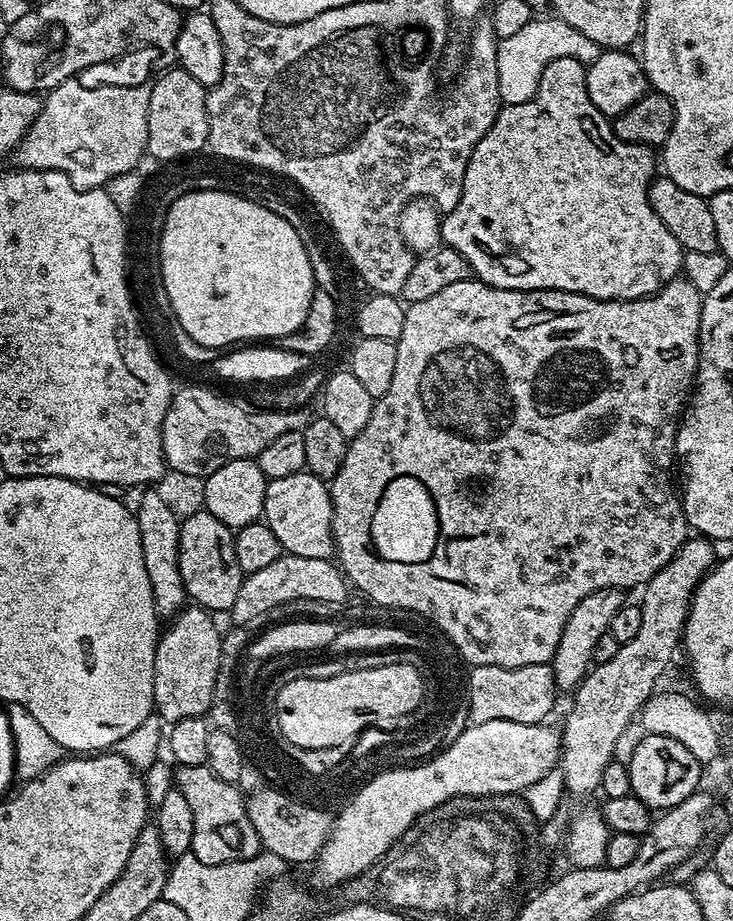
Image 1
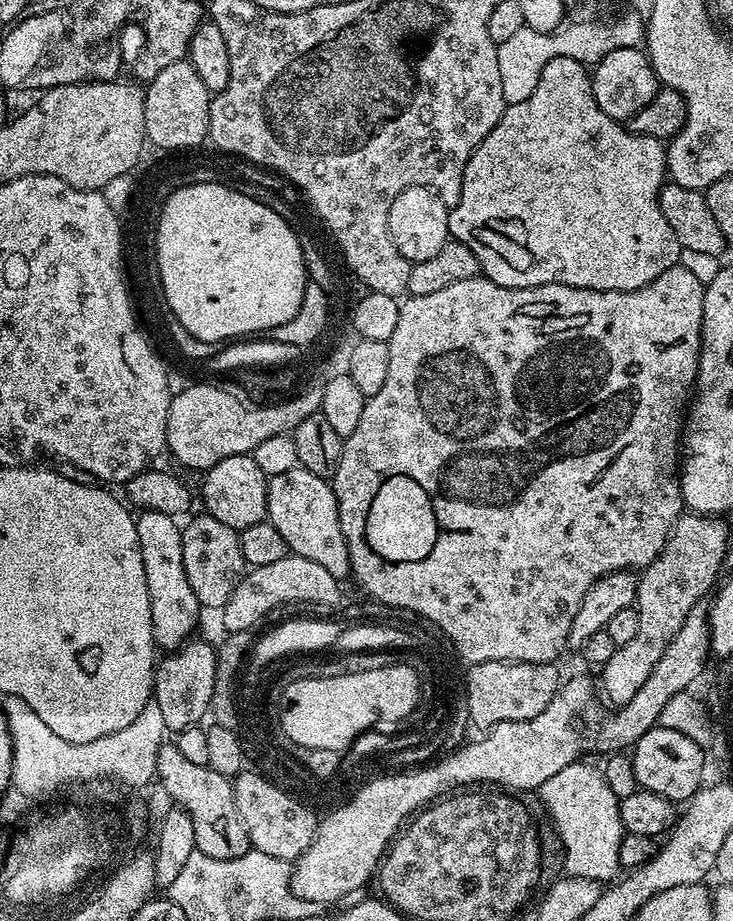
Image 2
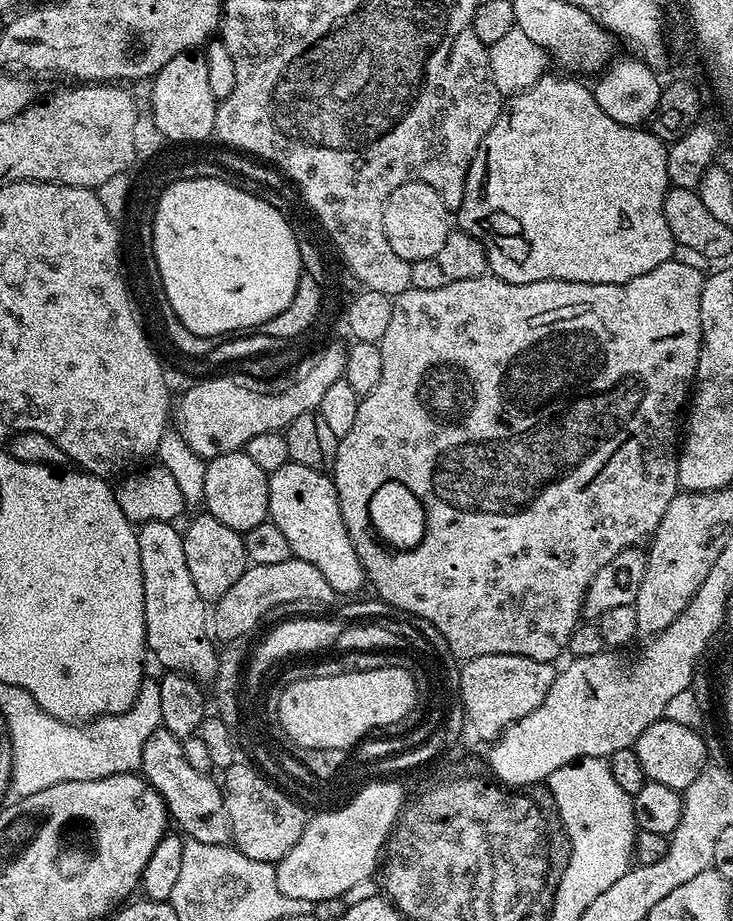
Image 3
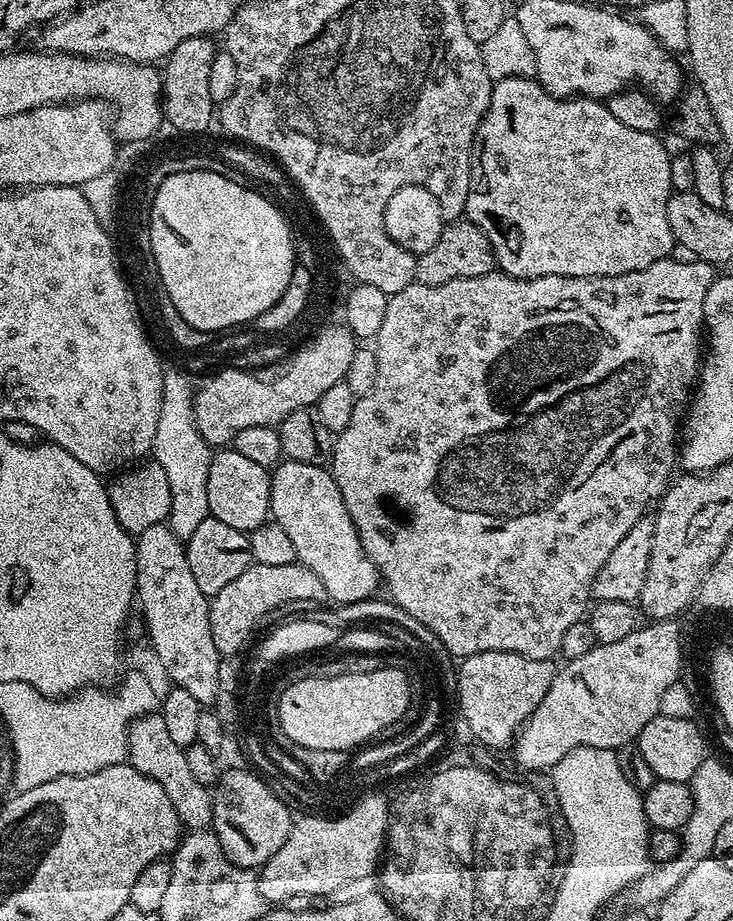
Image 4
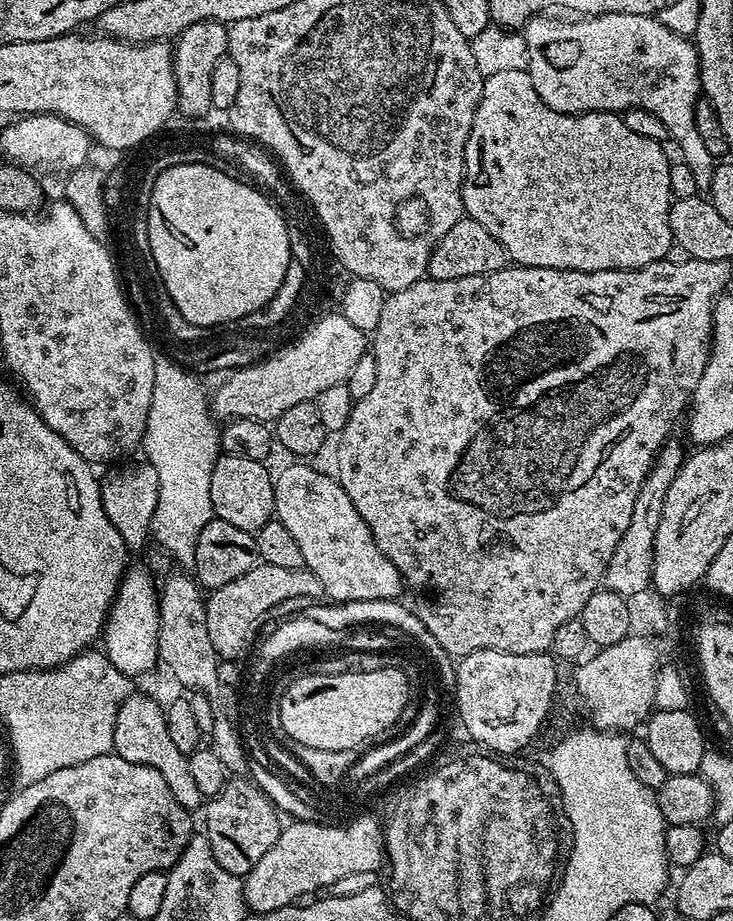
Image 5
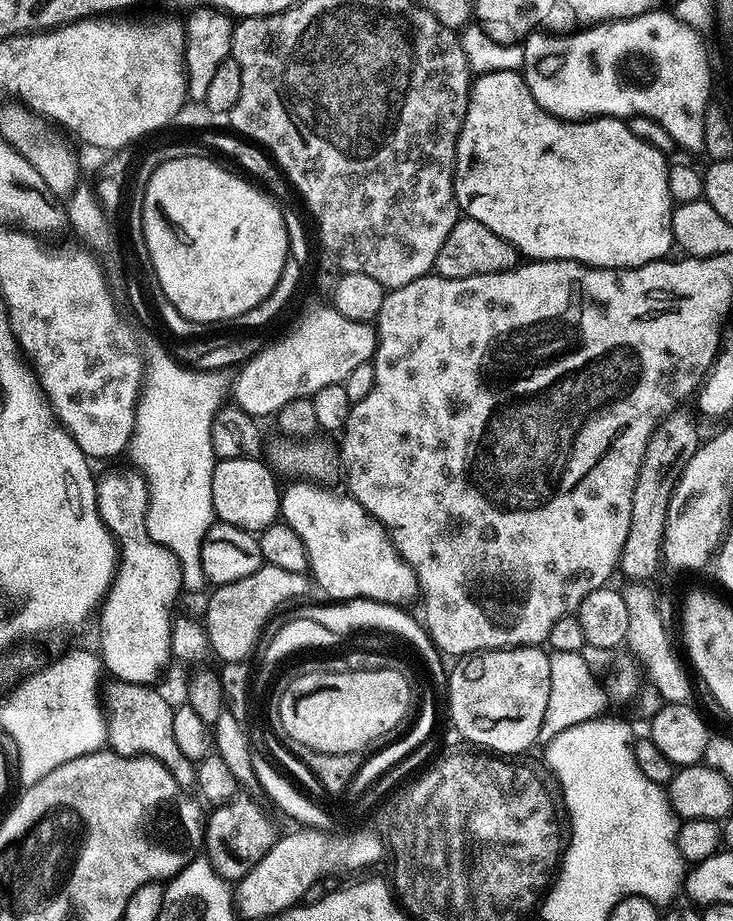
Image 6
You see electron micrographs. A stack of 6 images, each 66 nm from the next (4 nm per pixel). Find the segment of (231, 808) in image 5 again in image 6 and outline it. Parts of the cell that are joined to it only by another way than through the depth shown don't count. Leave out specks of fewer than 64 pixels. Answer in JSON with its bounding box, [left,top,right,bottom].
[203,795,278,882]

